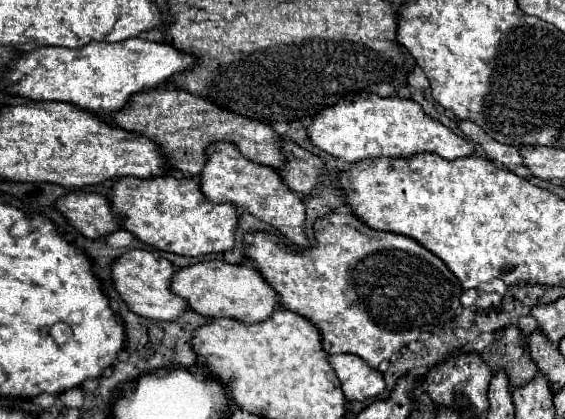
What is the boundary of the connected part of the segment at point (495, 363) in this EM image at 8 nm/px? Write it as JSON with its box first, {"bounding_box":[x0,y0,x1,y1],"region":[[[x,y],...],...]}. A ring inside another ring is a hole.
{"bounding_box":[480,327,538,391],"region":[[[518,327],[494,331],[494,341],[480,353],[480,357],[492,373],[504,371],[508,375],[510,391],[530,383],[538,371],[528,355],[526,341],[522,339]]]}

